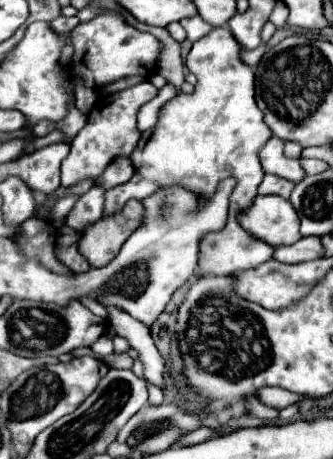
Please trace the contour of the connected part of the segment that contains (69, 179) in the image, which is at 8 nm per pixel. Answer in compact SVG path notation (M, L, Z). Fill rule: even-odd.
M144 80L132 88L126 88L116 94L102 96L88 114L88 124L78 132L70 144L70 154L62 162L62 186L74 186L88 178L98 178L106 168L106 162L114 156L130 156L140 140L141 132L136 128L136 114L140 106L150 102L158 94L158 88Z

